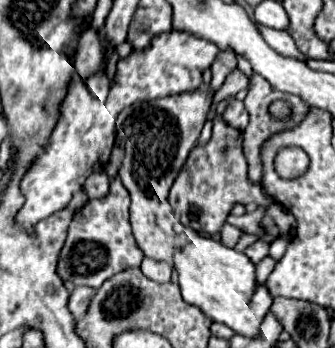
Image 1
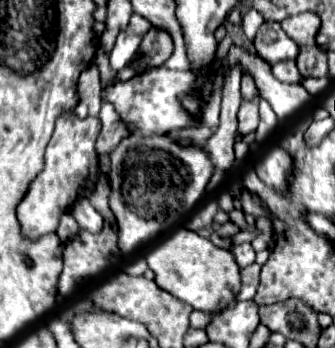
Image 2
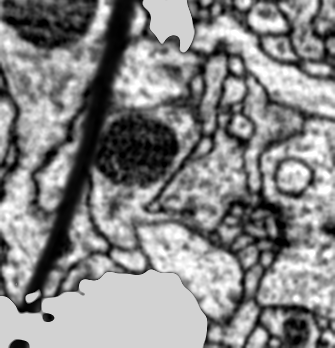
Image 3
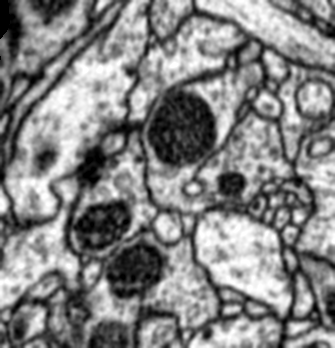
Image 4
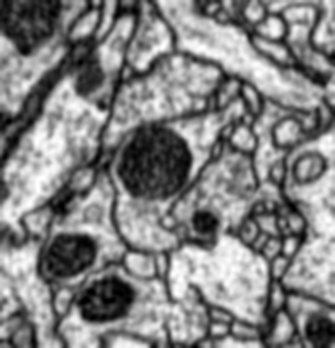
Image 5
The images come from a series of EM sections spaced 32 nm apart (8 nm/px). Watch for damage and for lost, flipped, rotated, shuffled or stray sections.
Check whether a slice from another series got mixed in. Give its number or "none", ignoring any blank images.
none

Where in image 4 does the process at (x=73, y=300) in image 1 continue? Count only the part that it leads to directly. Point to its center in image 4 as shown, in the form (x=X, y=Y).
(x=90, y=274)

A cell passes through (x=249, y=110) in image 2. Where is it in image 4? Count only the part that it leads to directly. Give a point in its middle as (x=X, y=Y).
(x=183, y=130)

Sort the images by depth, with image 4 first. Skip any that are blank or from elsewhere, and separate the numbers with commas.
4, 5, 1, 3, 2

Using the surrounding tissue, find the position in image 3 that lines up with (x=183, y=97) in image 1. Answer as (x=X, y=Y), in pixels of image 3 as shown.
(x=176, y=109)

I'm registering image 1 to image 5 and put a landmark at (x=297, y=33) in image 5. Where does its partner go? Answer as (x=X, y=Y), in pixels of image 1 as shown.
(x=296, y=22)

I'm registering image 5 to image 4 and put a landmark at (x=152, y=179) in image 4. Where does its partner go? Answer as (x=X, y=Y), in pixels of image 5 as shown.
(x=122, y=211)

